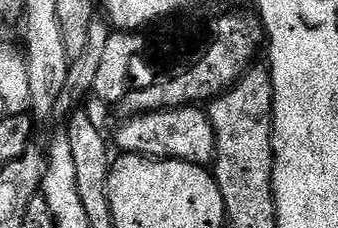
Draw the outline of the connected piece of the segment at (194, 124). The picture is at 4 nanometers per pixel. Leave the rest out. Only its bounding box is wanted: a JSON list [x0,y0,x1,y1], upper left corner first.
[113,107,215,166]

